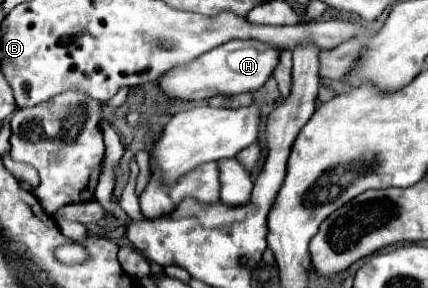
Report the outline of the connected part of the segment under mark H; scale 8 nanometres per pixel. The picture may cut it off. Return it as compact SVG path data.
M237 39L211 49L209 53L193 59L191 63L169 69L161 77L161 81L157 81L157 85L169 99L181 101L205 101L211 99L213 95L239 95L263 87L265 81L271 77L277 59L279 49L253 39L247 41Z

